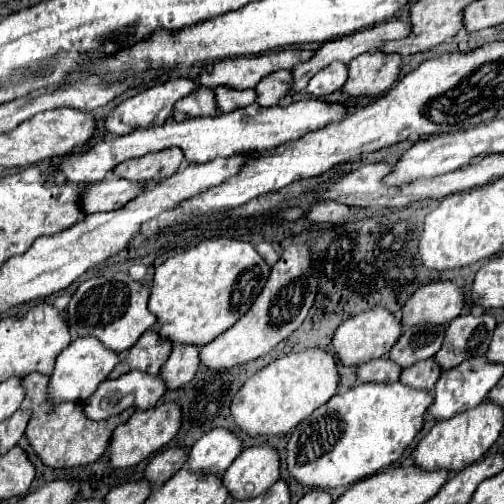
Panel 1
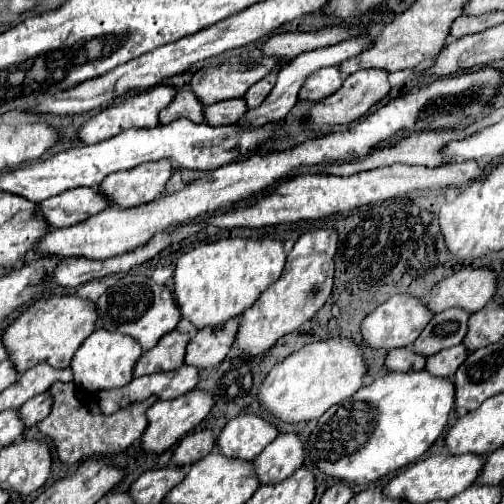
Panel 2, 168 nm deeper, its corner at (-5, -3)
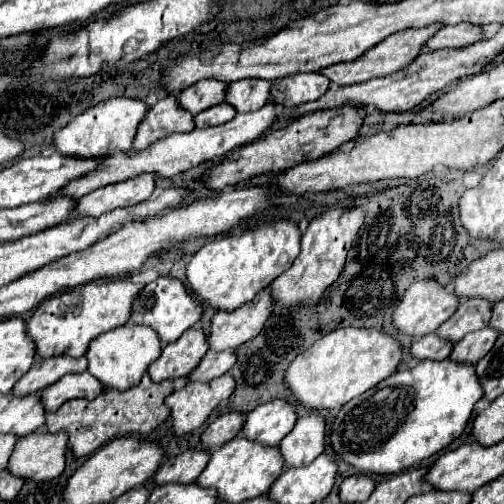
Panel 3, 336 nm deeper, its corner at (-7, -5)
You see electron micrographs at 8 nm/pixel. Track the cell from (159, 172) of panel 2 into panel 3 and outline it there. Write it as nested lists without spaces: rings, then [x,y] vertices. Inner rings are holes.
[[[145,173],[145,175],[131,177],[131,181],[99,187],[77,201],[75,215],[99,217],[117,207],[129,207],[129,205],[147,201],[155,189],[155,179],[157,179],[155,173]]]

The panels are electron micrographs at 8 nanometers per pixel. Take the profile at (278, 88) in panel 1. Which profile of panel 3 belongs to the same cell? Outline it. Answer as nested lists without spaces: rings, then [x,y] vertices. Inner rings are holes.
[[[241,79],[229,85],[227,103],[231,103],[237,113],[257,111],[263,107],[271,93],[271,81],[265,79]]]

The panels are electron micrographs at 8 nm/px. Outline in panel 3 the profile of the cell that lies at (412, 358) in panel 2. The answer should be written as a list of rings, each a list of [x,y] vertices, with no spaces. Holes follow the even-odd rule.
[[[431,333],[431,335],[425,335],[425,337],[417,339],[417,341],[413,341],[409,353],[411,353],[411,357],[415,357],[419,361],[423,361],[423,359],[439,361],[439,359],[449,357],[451,347],[453,347],[451,341],[443,341],[435,333]]]

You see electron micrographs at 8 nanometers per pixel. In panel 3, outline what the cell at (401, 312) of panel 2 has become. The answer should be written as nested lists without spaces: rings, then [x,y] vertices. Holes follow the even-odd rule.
[[[417,281],[403,293],[403,299],[399,299],[399,305],[393,309],[391,323],[399,333],[409,335],[413,339],[419,339],[423,335],[433,333],[443,321],[447,321],[455,313],[457,303],[459,303],[457,297],[453,293],[449,293],[445,287],[441,287],[439,283],[435,283],[435,281]]]

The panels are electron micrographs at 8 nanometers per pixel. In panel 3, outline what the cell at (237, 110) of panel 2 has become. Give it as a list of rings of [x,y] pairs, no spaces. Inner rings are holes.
[[[219,103],[215,107],[209,107],[207,111],[199,113],[195,117],[195,125],[197,127],[207,127],[207,125],[223,125],[227,121],[231,121],[235,117],[235,107],[231,107],[229,103]]]

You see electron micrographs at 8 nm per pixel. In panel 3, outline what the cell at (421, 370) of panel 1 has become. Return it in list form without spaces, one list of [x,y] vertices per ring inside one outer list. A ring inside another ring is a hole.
[[[491,327],[475,331],[475,333],[463,337],[461,341],[457,341],[453,345],[453,351],[451,351],[449,359],[455,361],[455,363],[467,363],[467,365],[473,363],[475,365],[493,347],[497,335],[499,333],[493,331]]]

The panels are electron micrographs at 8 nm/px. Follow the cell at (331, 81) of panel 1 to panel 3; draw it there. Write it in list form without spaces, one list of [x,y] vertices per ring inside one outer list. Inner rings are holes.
[[[297,73],[273,83],[271,99],[285,107],[299,107],[303,103],[323,97],[329,89],[329,79],[321,73]]]

